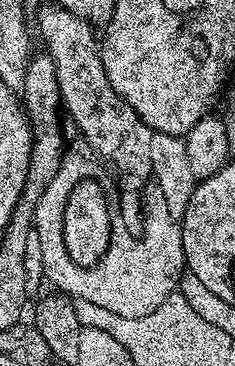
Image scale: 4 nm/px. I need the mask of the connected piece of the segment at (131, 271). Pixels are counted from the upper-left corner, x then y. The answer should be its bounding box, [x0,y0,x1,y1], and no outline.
[33,152,185,319]

